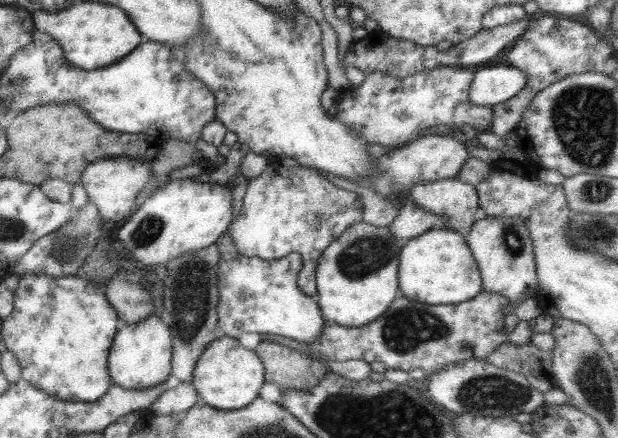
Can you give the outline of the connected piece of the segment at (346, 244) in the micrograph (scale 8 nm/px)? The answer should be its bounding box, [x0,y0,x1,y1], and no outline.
[316,221,405,328]

